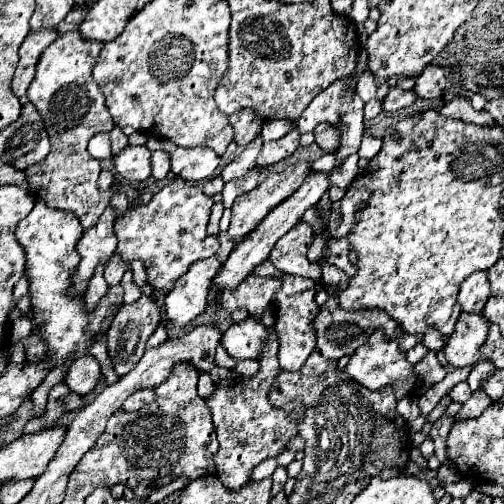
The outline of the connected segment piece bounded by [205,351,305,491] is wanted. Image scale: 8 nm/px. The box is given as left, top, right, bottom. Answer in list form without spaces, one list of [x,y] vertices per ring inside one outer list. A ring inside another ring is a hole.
[[[265,351],[261,355],[261,367],[257,375],[251,379],[239,379],[231,385],[221,387],[217,385],[211,397],[205,399],[207,407],[211,409],[213,415],[213,425],[217,431],[219,450],[215,454],[214,461],[217,465],[217,477],[229,491],[239,491],[251,481],[251,471],[257,463],[269,457],[281,455],[289,441],[297,437],[299,423],[303,419],[303,407],[295,407],[293,413],[285,413],[283,409],[277,409],[269,403],[267,393],[275,381],[275,377],[281,373],[279,363],[277,363],[277,351]]]

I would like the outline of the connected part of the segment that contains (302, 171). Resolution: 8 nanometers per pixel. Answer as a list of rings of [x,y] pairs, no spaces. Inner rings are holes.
[[[307,161],[293,163],[293,165],[289,165],[287,169],[283,169],[283,171],[279,171],[279,173],[271,173],[271,175],[269,175],[263,183],[259,183],[253,191],[249,191],[249,193],[245,193],[245,195],[239,195],[237,201],[233,203],[233,217],[231,217],[231,225],[229,225],[229,229],[227,229],[227,233],[229,233],[231,241],[233,241],[233,245],[241,243],[243,237],[245,237],[247,233],[251,233],[251,231],[259,225],[259,221],[261,221],[273,207],[277,207],[283,199],[287,199],[289,195],[293,195],[293,193],[297,191],[299,183],[303,183],[307,171],[311,171],[311,163],[307,163]]]

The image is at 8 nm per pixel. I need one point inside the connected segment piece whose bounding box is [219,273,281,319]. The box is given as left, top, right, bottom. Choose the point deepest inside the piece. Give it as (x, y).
(254, 293)

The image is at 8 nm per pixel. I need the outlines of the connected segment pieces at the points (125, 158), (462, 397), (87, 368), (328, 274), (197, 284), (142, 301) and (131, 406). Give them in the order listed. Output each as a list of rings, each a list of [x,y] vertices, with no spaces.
[[[125,147],[125,151],[113,157],[115,169],[129,181],[145,181],[151,175],[151,151],[147,147]]]
[[[459,383],[459,385],[455,385],[455,387],[449,391],[449,397],[451,397],[453,401],[457,401],[457,403],[465,403],[465,401],[471,397],[471,389],[469,389],[467,383]]]
[[[95,357],[79,359],[79,363],[75,363],[75,367],[71,367],[71,371],[67,373],[67,379],[65,379],[67,387],[77,395],[91,393],[99,381],[101,381],[101,367]]]
[[[319,261],[321,265],[321,271],[323,271],[323,285],[333,285],[333,287],[345,287],[347,285],[347,279],[349,275],[343,273],[341,269],[337,269],[335,265],[327,263],[327,261]]]
[[[217,257],[195,261],[185,275],[181,275],[173,289],[165,295],[165,317],[163,323],[185,327],[207,307],[207,289],[213,275],[219,269]]]
[[[141,295],[135,303],[123,305],[117,311],[117,315],[107,331],[107,351],[109,351],[111,361],[115,361],[113,365],[115,365],[115,373],[119,377],[123,377],[127,371],[131,371],[135,367],[135,363],[139,363],[139,359],[145,353],[145,341],[157,329],[159,321],[161,321],[161,307],[159,307],[157,299],[149,297],[149,295]]]
[[[151,387],[137,389],[133,395],[129,395],[129,397],[123,401],[123,409],[125,409],[125,411],[139,411],[139,409],[143,409],[145,405],[153,403],[155,399],[157,399],[155,389],[151,389]]]

